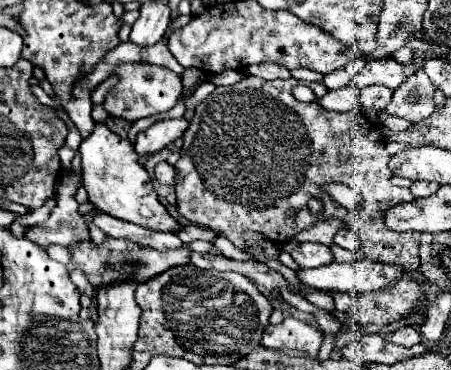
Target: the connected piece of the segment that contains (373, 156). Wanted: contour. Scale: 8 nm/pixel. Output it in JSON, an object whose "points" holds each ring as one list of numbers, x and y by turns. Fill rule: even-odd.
{"points":[[246,76,244,80,232,86,218,86,206,100,202,100,196,106,190,126,184,132,184,146,180,150,182,156,174,166,176,198,178,198,180,214,194,224,212,228,216,234,228,238,240,250,244,250,246,246,240,244,244,232,258,232,270,242,274,242,276,246,282,246,290,242,290,238,294,238,296,234,314,226,320,220,328,220,328,218,344,220,346,226,359,236,362,244,362,248,355,253,357,260,398,264,404,266,404,272,416,272,420,268,420,234,418,232,396,234,384,228,384,210,408,202,414,196,410,194,410,190,396,188,390,182,392,176,392,170,388,168,390,154,386,152,386,142,378,124,370,122,364,114,364,126,362,126,360,108,340,114,340,112,324,110,322,106,318,106,318,102,300,102,292,94,294,86,298,84,300,82,296,78,264,80,258,76],[332,182,342,182,352,188,356,194,360,194,362,210,350,212,342,204,334,202,334,198,326,192,326,184],[314,196,318,196,324,202,324,212,318,216,310,214,306,206,306,202],[292,210,296,210,296,216,288,216,288,212]]}

